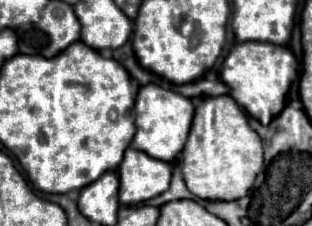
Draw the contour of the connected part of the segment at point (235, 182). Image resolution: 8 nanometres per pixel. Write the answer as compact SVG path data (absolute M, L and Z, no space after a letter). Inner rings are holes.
M228 94L200 98L196 112L194 112L188 140L182 150L182 176L184 176L188 190L194 196L204 198L204 200L236 200L236 198L246 196L246 192L252 188L256 174L262 170L262 166L264 166L262 140L250 128L244 112L236 106L236 102Z

